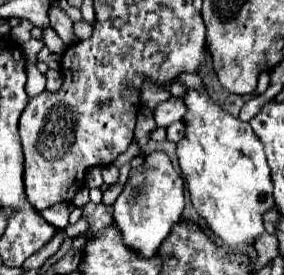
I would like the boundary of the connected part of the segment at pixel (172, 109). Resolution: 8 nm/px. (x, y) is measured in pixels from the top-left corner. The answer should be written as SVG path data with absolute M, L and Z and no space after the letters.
M169 98L167 102L159 104L153 112L157 126L169 126L185 116L185 102L181 98Z

